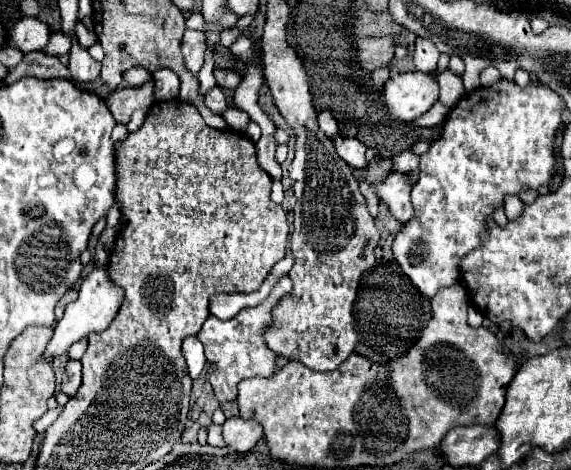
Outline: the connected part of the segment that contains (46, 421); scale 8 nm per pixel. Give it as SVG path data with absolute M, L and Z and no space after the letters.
M57 406L57 408L53 408L53 410L47 410L47 412L37 420L37 422L33 422L33 424L35 424L35 428L37 428L39 432L45 432L45 430L47 430L47 426L57 418L57 414L61 414L61 410L63 410L61 406Z

